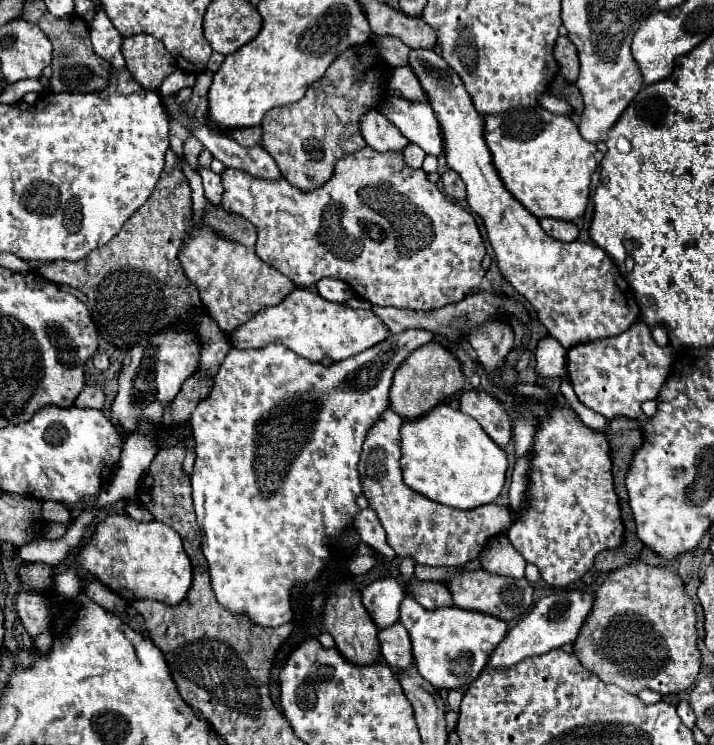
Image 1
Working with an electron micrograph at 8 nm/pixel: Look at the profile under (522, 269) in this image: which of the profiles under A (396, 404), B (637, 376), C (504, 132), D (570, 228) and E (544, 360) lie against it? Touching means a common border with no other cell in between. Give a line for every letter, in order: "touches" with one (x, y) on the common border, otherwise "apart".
A: apart
B: touches (602, 337)
C: touches (499, 176)
D: touches (551, 236)
E: touches (556, 340)

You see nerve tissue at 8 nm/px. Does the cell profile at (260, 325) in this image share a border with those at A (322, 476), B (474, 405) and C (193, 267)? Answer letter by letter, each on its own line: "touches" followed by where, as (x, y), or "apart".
A: touches (283, 345)
B: apart
C: touches (262, 309)

